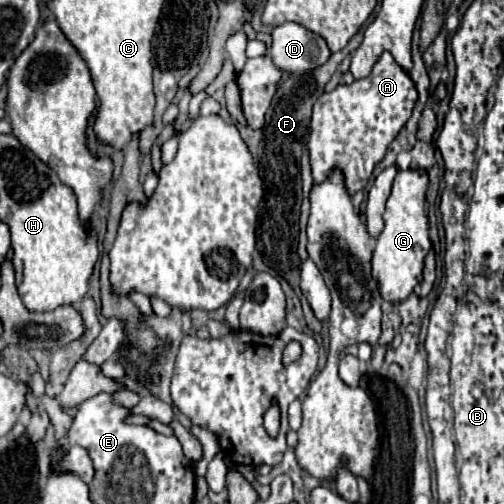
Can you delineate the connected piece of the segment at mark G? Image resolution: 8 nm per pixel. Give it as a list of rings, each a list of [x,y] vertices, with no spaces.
[[[422,169],[398,171],[398,175],[394,177],[392,193],[386,201],[384,229],[376,239],[372,255],[372,277],[376,279],[384,301],[390,303],[404,301],[422,281],[424,257],[432,247],[428,237],[428,217],[424,211],[426,189],[428,189],[428,175]]]

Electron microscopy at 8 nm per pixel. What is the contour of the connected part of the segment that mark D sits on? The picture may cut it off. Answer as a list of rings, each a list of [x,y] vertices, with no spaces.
[[[294,21],[274,27],[272,39],[270,57],[282,71],[304,73],[326,63],[332,55],[322,35],[314,35]]]

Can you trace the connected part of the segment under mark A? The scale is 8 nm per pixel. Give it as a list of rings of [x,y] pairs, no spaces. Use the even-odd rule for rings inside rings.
[[[384,51],[376,61],[372,73],[364,79],[356,79],[350,85],[338,85],[330,93],[322,93],[314,105],[308,155],[314,183],[324,183],[326,175],[338,167],[344,175],[344,183],[350,195],[362,191],[372,177],[376,163],[382,161],[388,145],[396,139],[404,123],[410,119],[418,91],[414,81],[394,57]]]

